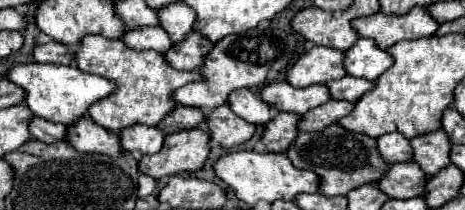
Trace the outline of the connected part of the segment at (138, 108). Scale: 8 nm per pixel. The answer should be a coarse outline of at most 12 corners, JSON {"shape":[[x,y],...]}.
{"shape":[[86,36],[82,72],[118,90],[90,118],[120,132],[158,126],[178,104],[174,90],[200,72],[172,68],[160,52]]}

